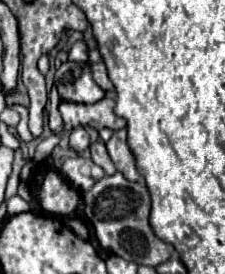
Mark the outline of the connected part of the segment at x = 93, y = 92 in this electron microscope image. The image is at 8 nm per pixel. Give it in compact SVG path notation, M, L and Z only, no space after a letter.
M64 61L54 75L56 89L60 93L60 101L68 103L96 103L106 93L92 79L92 69L88 63Z

